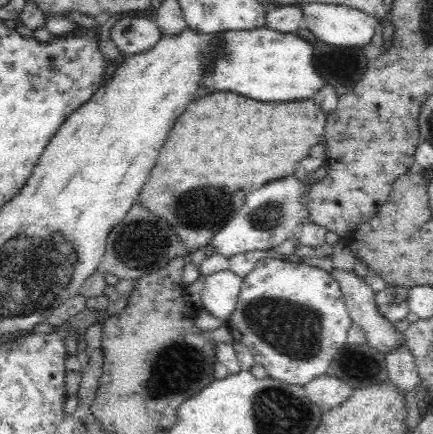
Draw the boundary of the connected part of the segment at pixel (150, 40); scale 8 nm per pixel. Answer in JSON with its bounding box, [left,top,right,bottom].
[110,13,161,55]

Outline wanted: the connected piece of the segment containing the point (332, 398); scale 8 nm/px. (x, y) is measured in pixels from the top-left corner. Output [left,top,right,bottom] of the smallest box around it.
[303,373,354,412]

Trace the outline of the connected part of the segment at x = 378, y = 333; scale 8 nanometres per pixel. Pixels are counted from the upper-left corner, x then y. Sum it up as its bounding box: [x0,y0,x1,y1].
[332,268,404,353]

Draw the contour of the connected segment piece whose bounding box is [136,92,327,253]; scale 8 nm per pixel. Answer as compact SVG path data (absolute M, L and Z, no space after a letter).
M214 92L194 100L176 120L156 166L139 193L136 204L154 218L164 220L176 232L181 250L188 253L209 246L212 237L236 215L244 198L270 180L293 174L296 164L323 138L327 116L313 100L296 102L254 102L232 92Z

